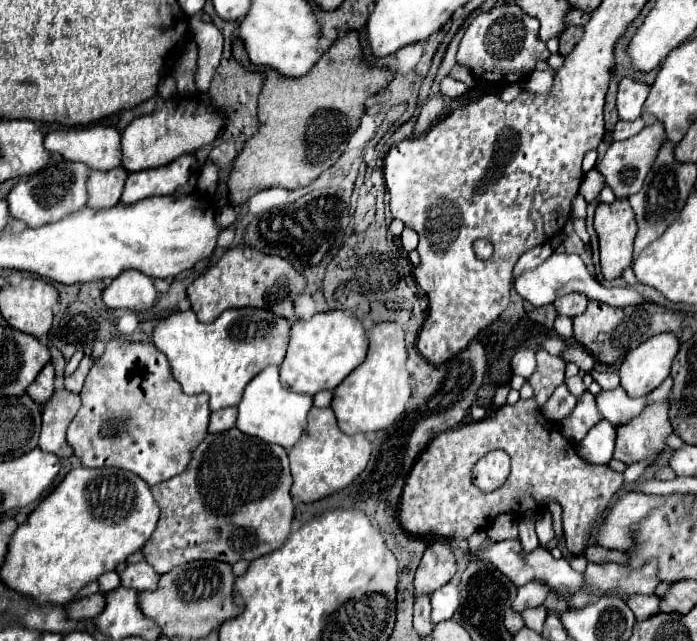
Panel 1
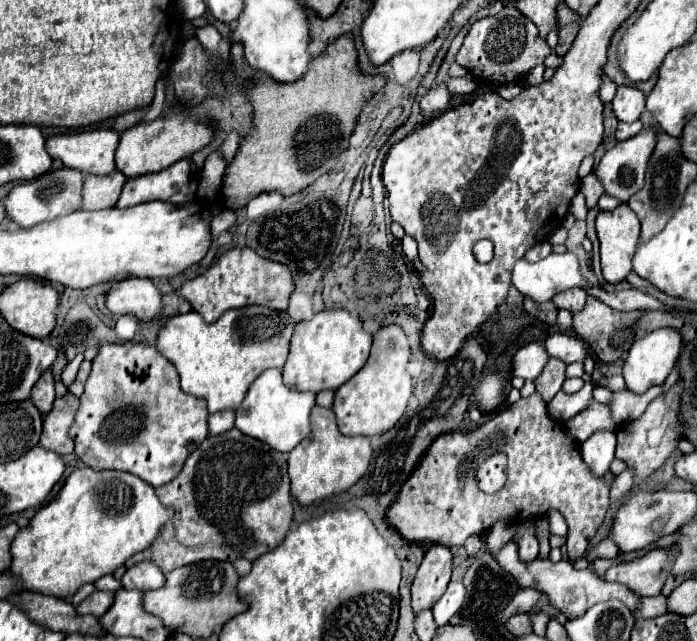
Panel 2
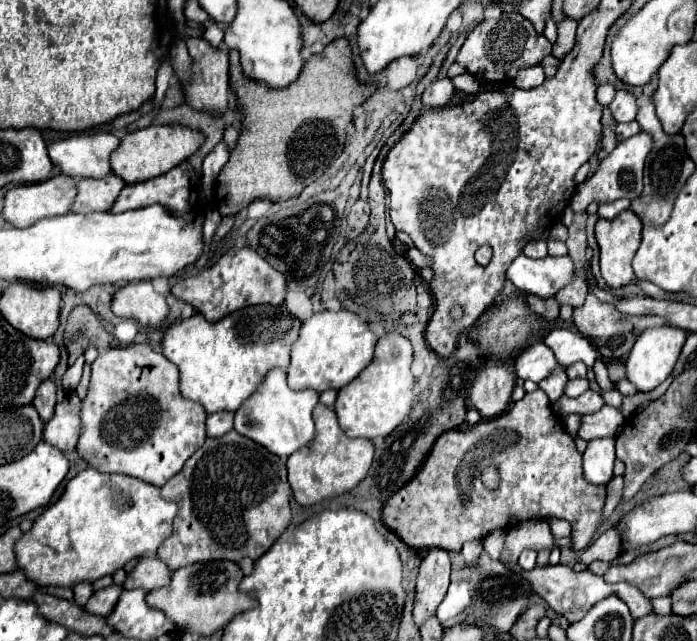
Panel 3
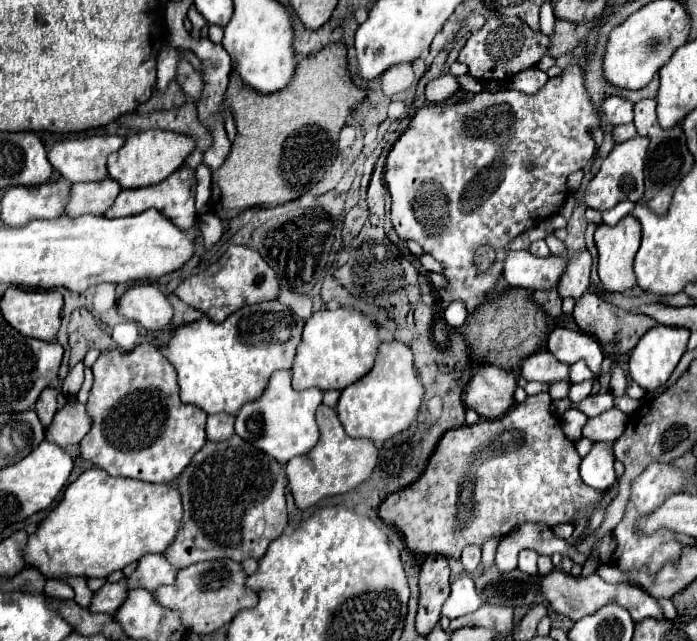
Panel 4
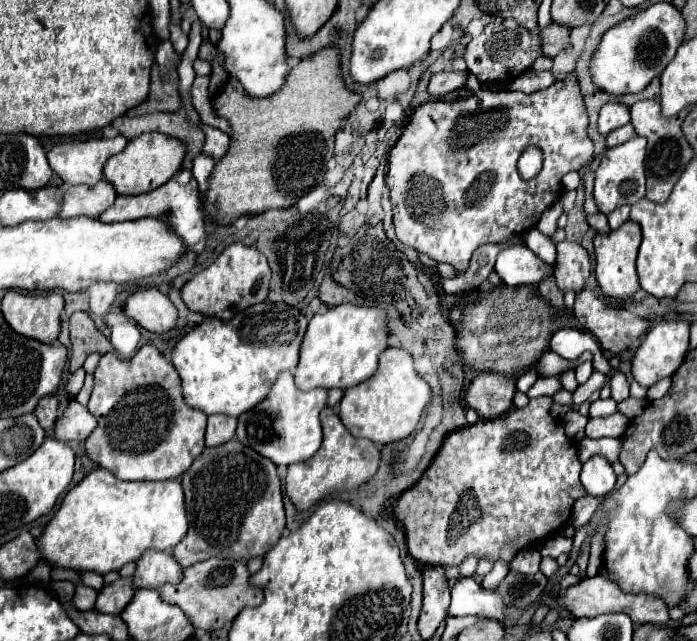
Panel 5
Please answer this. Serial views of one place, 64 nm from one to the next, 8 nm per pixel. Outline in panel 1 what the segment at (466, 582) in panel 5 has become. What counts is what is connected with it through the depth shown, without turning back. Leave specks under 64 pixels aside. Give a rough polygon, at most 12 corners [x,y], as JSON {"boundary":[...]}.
{"boundary":[[460,586],[432,594],[432,622],[450,620],[460,606]]}

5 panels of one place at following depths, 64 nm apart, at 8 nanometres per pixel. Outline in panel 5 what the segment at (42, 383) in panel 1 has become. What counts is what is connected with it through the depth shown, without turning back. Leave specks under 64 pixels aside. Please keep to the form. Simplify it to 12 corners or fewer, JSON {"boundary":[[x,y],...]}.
{"boundary":[[56,394],[40,400],[34,414],[50,434],[58,418]]}

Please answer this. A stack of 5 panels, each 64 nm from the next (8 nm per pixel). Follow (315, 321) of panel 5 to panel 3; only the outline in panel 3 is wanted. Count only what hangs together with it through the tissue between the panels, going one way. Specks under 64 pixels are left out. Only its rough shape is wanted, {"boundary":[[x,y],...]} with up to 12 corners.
{"boundary":[[322,310],[292,346],[292,390],[340,390],[378,336],[354,312]]}

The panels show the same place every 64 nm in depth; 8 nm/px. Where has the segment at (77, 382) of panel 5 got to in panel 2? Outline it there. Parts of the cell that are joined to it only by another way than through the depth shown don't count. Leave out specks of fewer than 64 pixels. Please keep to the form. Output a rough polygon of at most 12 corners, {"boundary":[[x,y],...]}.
{"boundary":[[78,354],[62,372],[62,382],[68,388],[82,364],[82,354]]}

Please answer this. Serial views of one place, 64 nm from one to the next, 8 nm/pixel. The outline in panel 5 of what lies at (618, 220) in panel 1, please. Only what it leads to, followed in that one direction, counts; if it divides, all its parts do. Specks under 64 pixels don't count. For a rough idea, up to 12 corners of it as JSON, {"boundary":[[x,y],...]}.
{"boundary":[[640,226],[596,234],[596,280],[606,298],[640,290]]}

